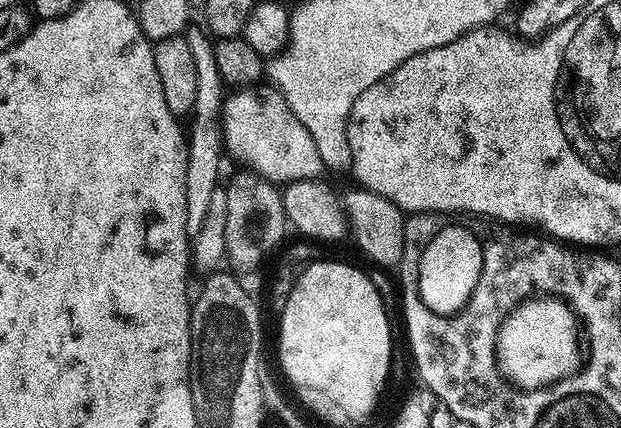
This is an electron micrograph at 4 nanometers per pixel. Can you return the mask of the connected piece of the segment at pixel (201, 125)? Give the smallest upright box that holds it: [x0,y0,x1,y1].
[186,26,226,236]

